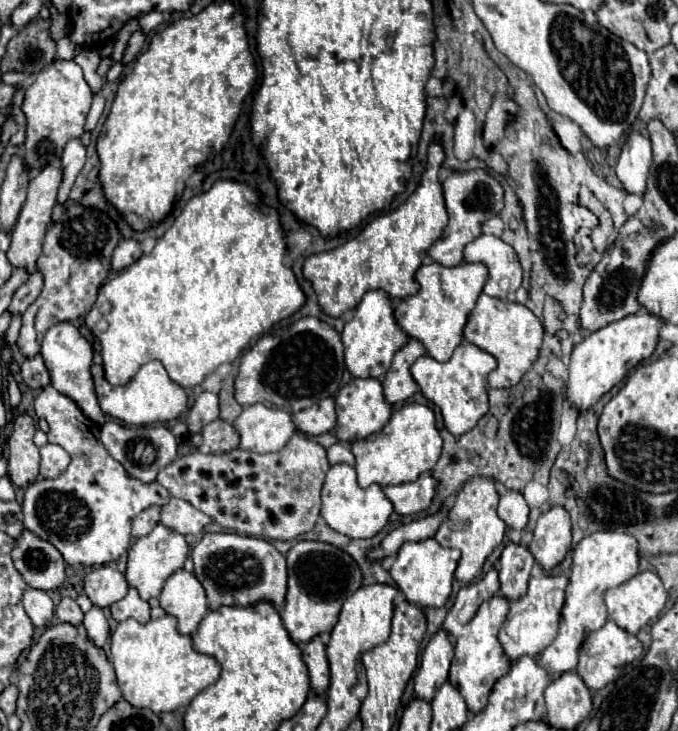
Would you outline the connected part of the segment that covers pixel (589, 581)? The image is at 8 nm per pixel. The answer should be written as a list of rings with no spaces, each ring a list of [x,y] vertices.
[[[595,532],[585,536],[573,550],[573,564],[569,584],[565,588],[565,606],[561,612],[561,624],[557,638],[539,654],[537,664],[547,670],[549,678],[559,678],[565,672],[573,672],[577,666],[579,646],[587,632],[601,628],[607,622],[607,610],[603,604],[603,592],[617,588],[619,584],[633,578],[639,570],[637,540],[629,534],[617,532]]]

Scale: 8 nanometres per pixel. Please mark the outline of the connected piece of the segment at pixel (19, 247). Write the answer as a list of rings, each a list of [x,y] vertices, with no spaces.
[[[45,166],[41,172],[37,172],[33,176],[33,180],[29,182],[29,192],[27,192],[27,200],[21,208],[19,220],[11,232],[11,246],[7,250],[7,258],[13,266],[21,266],[27,272],[35,272],[35,262],[41,256],[41,246],[43,246],[43,238],[45,238],[45,230],[51,224],[51,210],[53,204],[57,200],[57,190],[63,178],[63,170],[55,168],[55,166]]]

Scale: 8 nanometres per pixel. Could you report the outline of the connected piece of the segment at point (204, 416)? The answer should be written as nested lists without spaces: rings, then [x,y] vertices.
[[[201,392],[197,396],[193,408],[189,410],[189,416],[187,416],[189,432],[195,434],[205,424],[209,424],[209,422],[213,422],[217,418],[219,418],[219,394],[215,394],[215,392]]]

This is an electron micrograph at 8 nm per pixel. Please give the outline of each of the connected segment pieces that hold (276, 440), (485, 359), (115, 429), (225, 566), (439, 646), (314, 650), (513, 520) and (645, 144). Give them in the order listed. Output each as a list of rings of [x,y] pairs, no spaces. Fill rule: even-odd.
[[[263,404],[245,406],[233,426],[241,436],[239,448],[251,452],[277,452],[297,432],[289,412]]]
[[[461,342],[453,356],[447,362],[437,362],[431,356],[421,356],[413,366],[411,366],[411,376],[433,404],[441,408],[443,422],[447,430],[455,436],[469,432],[471,428],[477,426],[477,422],[487,414],[489,410],[489,400],[487,400],[487,376],[497,368],[497,360],[485,352],[483,348],[471,344],[471,342]]]
[[[107,420],[101,426],[101,442],[109,448],[109,454],[141,482],[155,482],[157,472],[177,456],[177,440],[167,426],[125,426],[115,420]]]
[[[205,532],[203,540],[193,548],[195,576],[203,584],[209,600],[209,608],[221,604],[255,604],[269,600],[283,604],[287,594],[287,566],[285,556],[267,540],[255,536],[241,536],[235,532]]]
[[[439,630],[425,646],[421,666],[415,676],[415,698],[431,702],[437,690],[447,682],[449,664],[453,658],[453,642],[445,630]]]
[[[321,636],[311,638],[303,648],[303,660],[309,668],[309,678],[315,694],[325,694],[329,686],[329,660]]]
[[[507,490],[501,492],[501,500],[499,500],[499,508],[497,508],[499,518],[513,530],[523,530],[527,526],[527,518],[529,518],[529,506],[523,498],[521,492],[515,490]]]
[[[639,132],[629,134],[617,160],[617,178],[625,192],[643,196],[647,190],[647,176],[651,166],[651,140]]]

